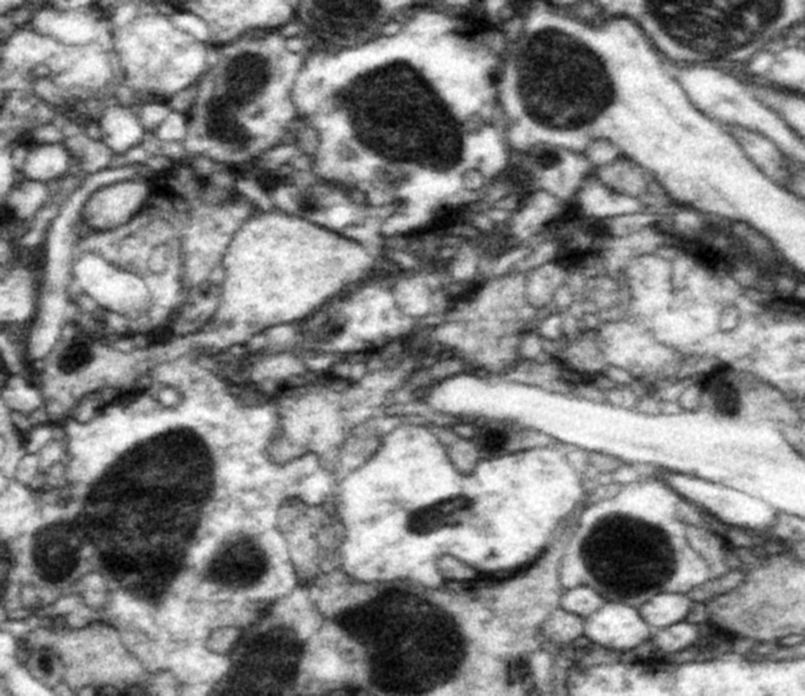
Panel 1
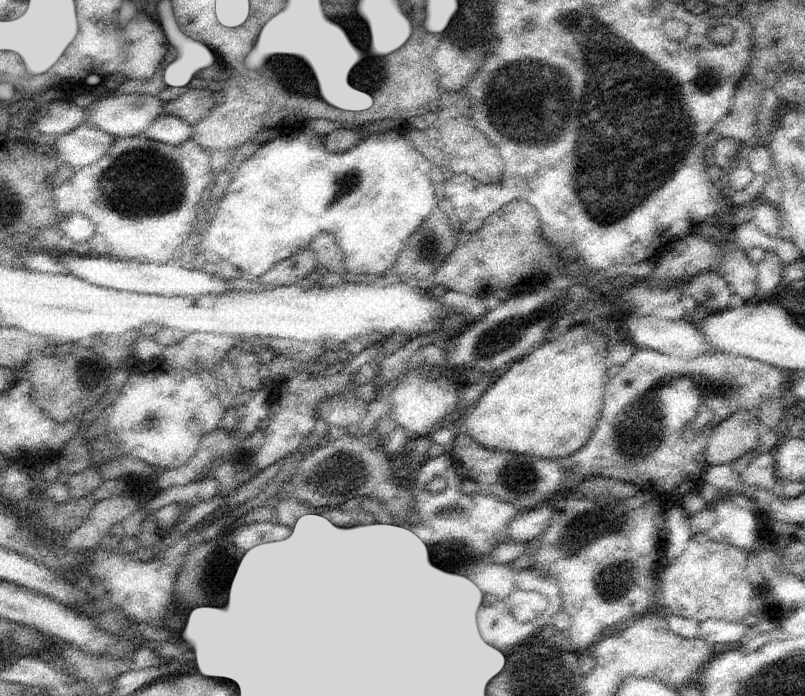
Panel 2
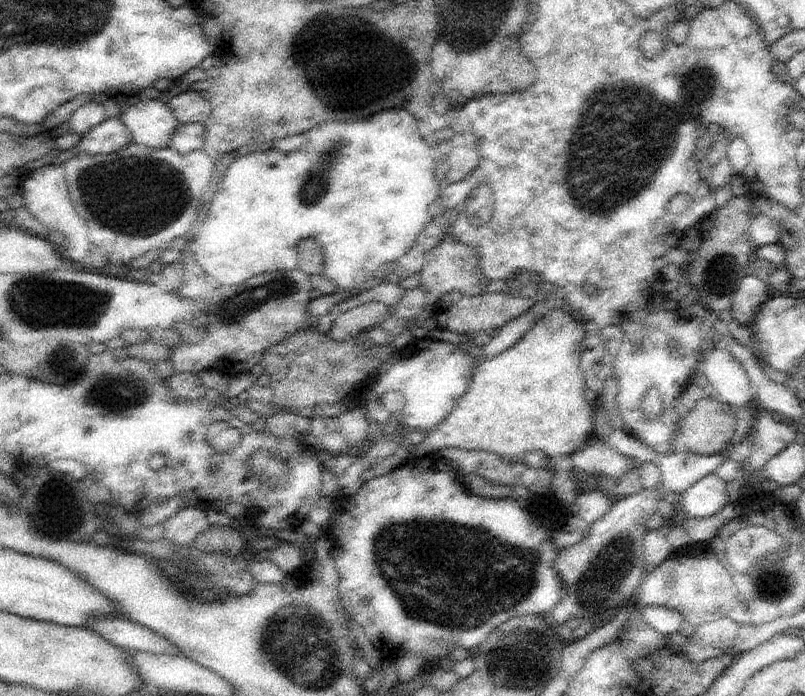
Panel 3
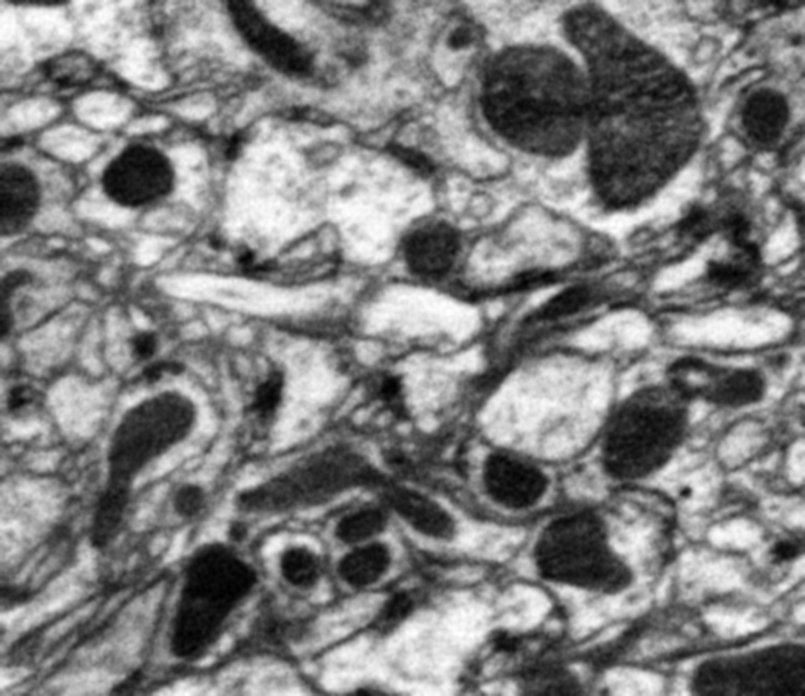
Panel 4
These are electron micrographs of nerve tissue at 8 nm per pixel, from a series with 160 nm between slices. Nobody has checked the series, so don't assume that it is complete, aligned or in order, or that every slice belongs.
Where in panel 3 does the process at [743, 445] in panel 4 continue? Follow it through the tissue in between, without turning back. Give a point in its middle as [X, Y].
[708, 429]

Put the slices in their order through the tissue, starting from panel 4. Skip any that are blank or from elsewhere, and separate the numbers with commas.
4, 2, 1, 3

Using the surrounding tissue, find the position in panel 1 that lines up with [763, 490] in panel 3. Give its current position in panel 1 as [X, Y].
[77, 138]

